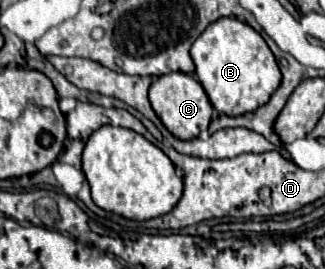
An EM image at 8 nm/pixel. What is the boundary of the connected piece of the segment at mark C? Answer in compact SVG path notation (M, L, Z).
M168 73L158 77L150 85L150 103L164 127L178 139L194 139L200 135L200 131L208 129L210 125L210 115L212 115L212 105L210 99L200 85L200 81L194 75L188 73Z

